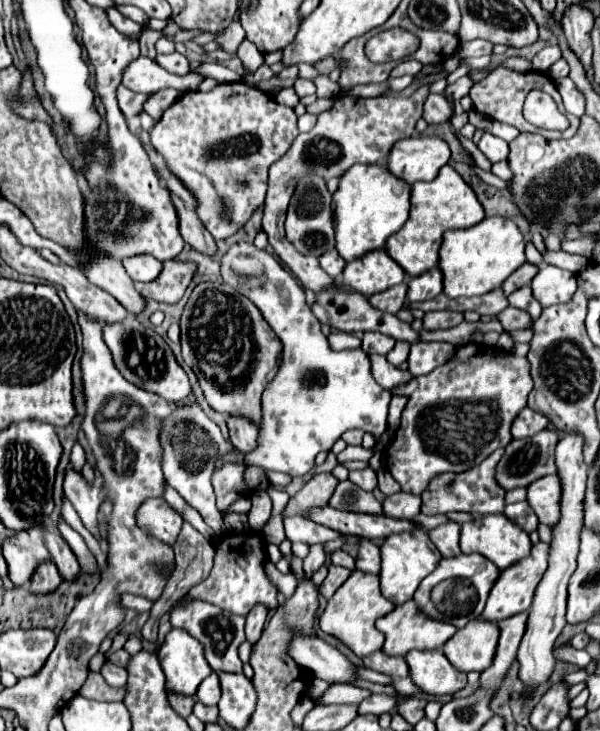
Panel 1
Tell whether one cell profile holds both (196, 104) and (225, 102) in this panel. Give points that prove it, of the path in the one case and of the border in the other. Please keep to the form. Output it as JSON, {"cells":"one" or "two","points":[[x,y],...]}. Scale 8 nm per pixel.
{"cells":"one","points":[[211,105]]}

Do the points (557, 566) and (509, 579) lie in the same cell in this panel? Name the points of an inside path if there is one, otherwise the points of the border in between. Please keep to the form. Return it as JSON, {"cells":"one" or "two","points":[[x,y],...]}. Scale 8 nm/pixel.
{"cells":"two","points":[[529,611],[530,606],[532,605],[532,600],[536,588],[538,587],[540,580],[543,578],[543,575],[546,573],[548,567],[549,544]]}

